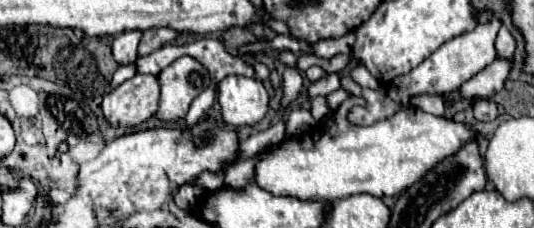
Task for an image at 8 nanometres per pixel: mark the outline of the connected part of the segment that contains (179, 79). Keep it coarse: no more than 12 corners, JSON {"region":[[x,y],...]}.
{"region":[[177,58],[159,74],[157,118],[173,122],[211,84],[201,62]]}

